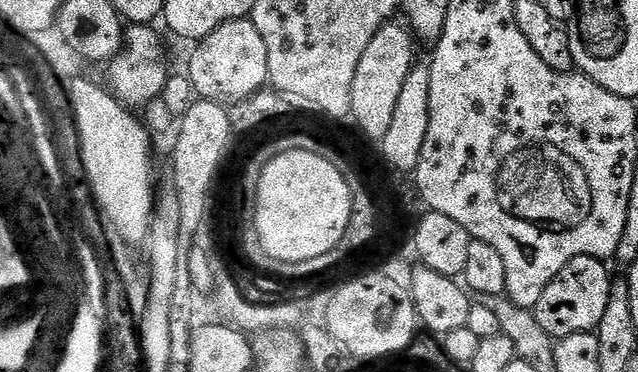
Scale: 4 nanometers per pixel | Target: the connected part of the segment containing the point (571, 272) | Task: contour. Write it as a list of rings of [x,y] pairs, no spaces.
[[[591,256],[572,258],[572,262],[568,262],[568,266],[564,266],[564,270],[560,270],[552,282],[548,282],[548,290],[540,294],[540,302],[536,302],[532,311],[536,322],[540,322],[549,336],[561,338],[597,329],[600,318],[604,318],[604,309],[610,297],[612,275],[606,267],[603,261]]]

